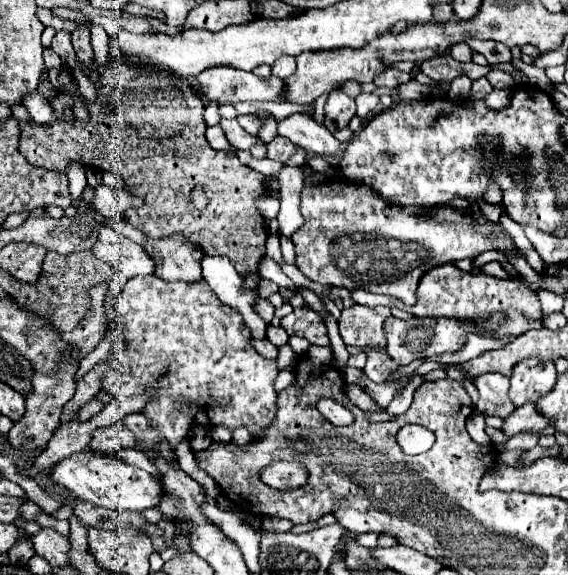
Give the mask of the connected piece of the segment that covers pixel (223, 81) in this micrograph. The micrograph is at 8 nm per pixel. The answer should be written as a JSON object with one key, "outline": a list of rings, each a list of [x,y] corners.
{"outline":[[[213,67],[197,75],[205,101],[237,103],[237,101],[281,101],[285,83],[279,77],[257,77],[249,71],[233,67]]]}

